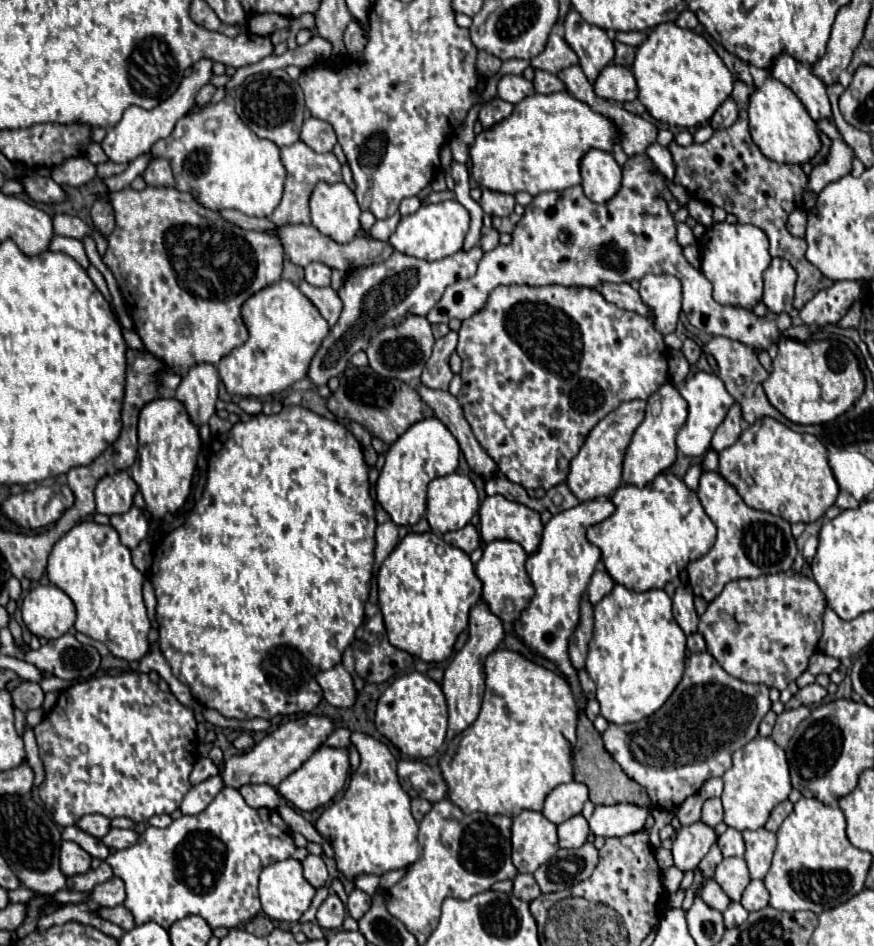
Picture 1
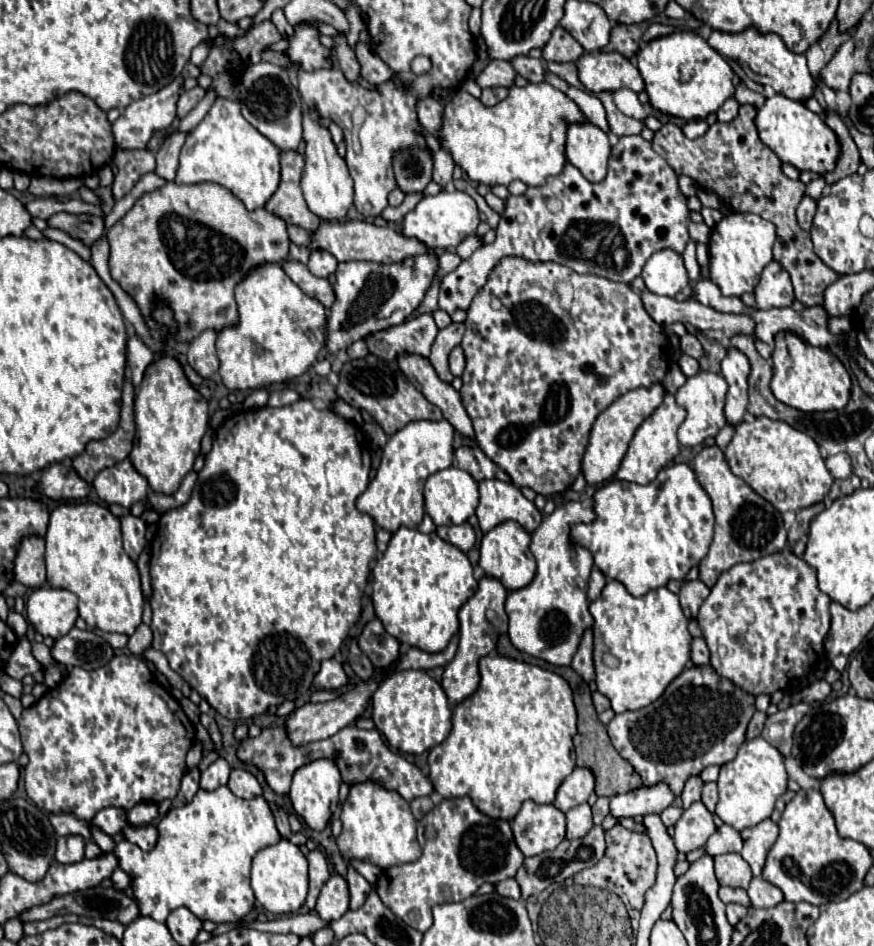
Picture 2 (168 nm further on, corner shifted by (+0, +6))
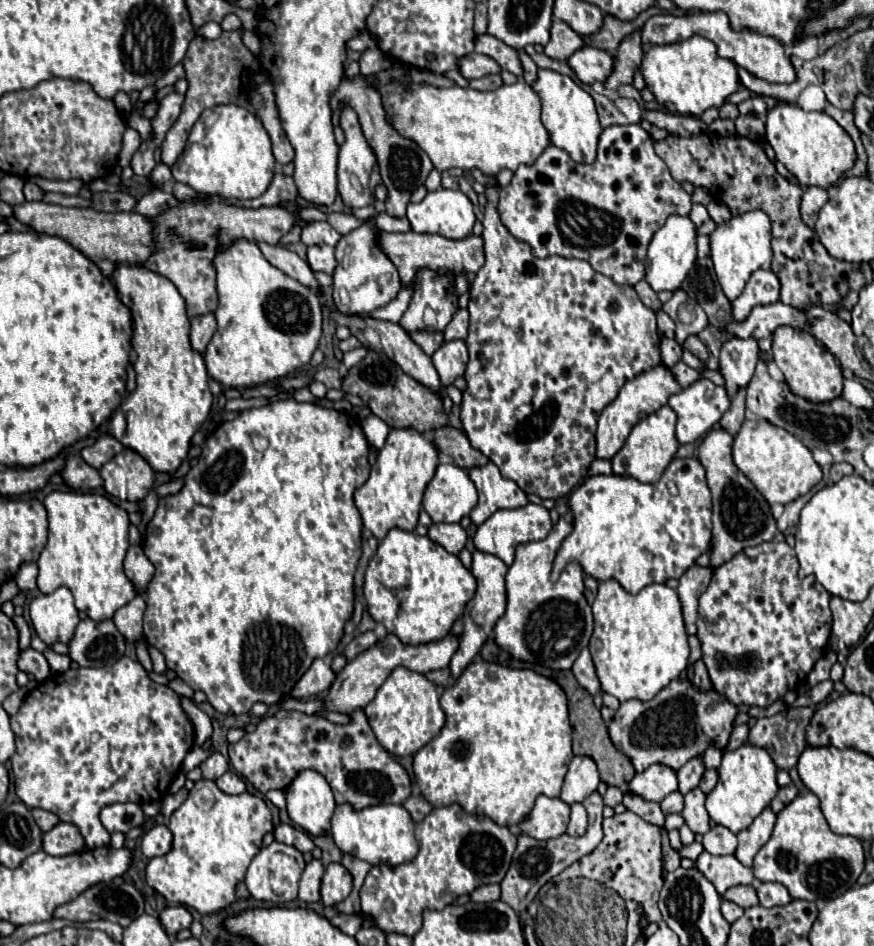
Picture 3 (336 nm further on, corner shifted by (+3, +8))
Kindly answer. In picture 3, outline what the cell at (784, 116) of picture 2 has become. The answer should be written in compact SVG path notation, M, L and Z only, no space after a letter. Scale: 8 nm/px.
M777 104L767 112L765 126L765 140L775 150L777 162L785 164L805 188L817 186L829 190L857 160L851 136L825 112L805 112L793 104Z

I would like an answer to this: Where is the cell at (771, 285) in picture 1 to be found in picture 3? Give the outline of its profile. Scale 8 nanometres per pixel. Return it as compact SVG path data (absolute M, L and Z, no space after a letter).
M755 270L745 284L739 298L731 300L731 316L735 322L743 322L751 308L759 304L771 304L779 300L779 280L771 270Z

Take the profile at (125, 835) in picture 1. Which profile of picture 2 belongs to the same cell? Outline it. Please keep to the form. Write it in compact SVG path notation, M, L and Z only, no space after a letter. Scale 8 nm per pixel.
M148 824L148 826L126 826L124 830L122 830L122 836L126 838L126 840L130 840L132 844L138 844L142 850L150 850L150 848L154 848L154 844L156 844L156 836L158 836L158 830L152 826L152 824Z

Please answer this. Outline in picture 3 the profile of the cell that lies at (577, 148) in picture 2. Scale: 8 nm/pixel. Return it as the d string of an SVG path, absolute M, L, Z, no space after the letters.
M539 70L537 80L531 82L531 88L541 98L541 122L549 132L551 144L557 148L563 148L571 154L575 162L587 162L591 164L597 154L597 140L603 132L599 126L595 102L581 86L577 86L569 76L563 76L559 72L551 70Z

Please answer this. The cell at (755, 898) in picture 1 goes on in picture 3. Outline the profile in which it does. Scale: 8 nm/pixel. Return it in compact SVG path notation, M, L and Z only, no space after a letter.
M763 882L759 884L759 902L765 908L773 908L773 906L787 906L793 898L787 892L787 888L783 888L783 884L777 882Z

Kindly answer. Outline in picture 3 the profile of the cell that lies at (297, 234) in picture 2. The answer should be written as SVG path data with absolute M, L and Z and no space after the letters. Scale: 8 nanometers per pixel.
M309 222L301 234L301 242L305 242L307 246L313 246L313 244L335 246L339 238L341 234L335 228L331 228L327 222Z

